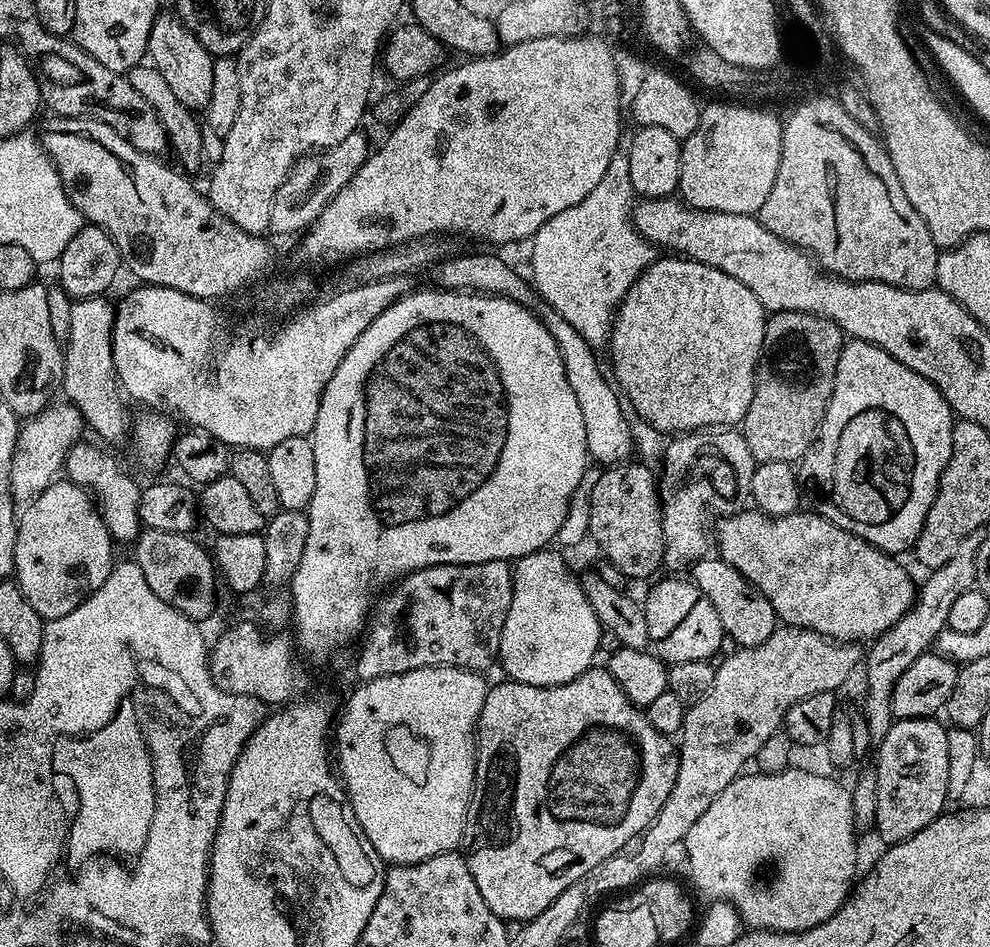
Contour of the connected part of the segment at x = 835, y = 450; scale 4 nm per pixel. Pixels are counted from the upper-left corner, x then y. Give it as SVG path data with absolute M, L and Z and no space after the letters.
M849 339L840 350L836 377L834 378L834 390L826 414L820 423L820 428L816 431L816 441L813 442L808 453L798 464L798 472L803 483L807 487L809 484L813 488L812 496L816 499L815 511L826 517L830 522L842 526L842 530L850 530L850 534L870 542L876 548L881 548L883 552L901 554L900 552L906 551L907 548L909 551L915 545L916 538L926 522L926 514L936 497L938 482L942 478L942 470L950 456L953 423L954 413L945 402L944 395L929 380L922 378L922 374L918 374L902 362L898 362L890 354L886 354L886 350L882 350L877 344L868 344L865 340Z

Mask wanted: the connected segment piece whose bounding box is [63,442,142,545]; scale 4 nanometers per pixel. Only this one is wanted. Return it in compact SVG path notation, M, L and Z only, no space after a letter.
M79 442L73 445L64 460L63 471L68 476L67 479L78 488L83 488L89 497L94 498L98 505L100 517L104 520L104 525L108 533L112 535L113 541L117 545L131 545L140 537L142 523L139 516L139 501L141 496L141 485L136 485L122 469L116 465L116 460L112 456L107 456L100 448L95 448L92 444Z

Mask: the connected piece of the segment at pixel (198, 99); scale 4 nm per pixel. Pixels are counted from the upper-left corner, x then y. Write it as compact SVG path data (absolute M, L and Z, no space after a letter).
M157 15L156 21L152 23L148 38L147 59L151 67L157 68L162 78L166 78L170 91L174 93L174 98L178 98L178 102L182 102L182 106L193 110L204 110L210 102L214 79L212 69L214 58L200 45L198 38L194 38L194 34L190 34L184 28L175 15L164 15Z

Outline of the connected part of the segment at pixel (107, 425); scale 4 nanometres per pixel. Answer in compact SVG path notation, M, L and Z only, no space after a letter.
M90 296L87 300L76 300L72 305L70 334L62 348L62 392L68 395L65 396L67 403L75 405L83 413L89 429L93 428L104 440L120 440L127 432L129 435L130 420L128 424L112 358L112 327L116 321L116 310L106 301L104 296Z

